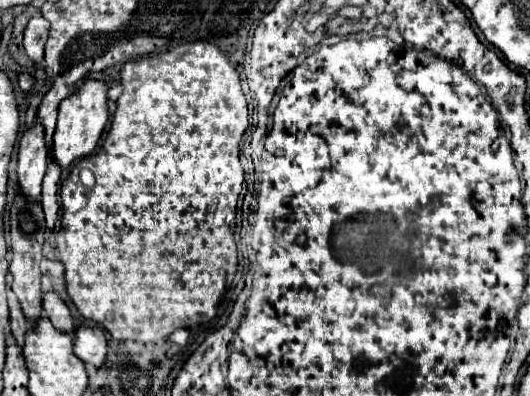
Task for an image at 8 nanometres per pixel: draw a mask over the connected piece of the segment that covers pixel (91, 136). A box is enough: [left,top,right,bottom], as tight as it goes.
[54,78,108,168]

